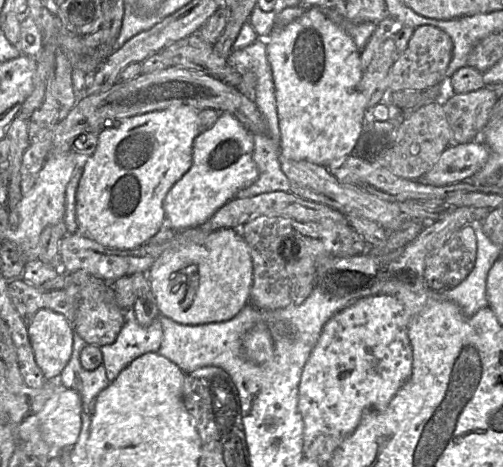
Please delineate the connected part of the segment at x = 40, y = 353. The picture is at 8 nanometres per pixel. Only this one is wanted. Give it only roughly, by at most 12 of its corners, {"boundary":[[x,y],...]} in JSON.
{"boundary":[[42,308],[26,323],[44,378],[72,354],[71,322]]}

